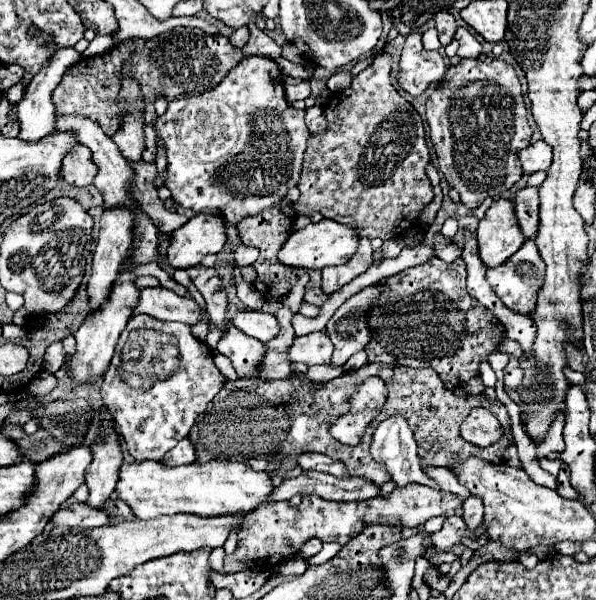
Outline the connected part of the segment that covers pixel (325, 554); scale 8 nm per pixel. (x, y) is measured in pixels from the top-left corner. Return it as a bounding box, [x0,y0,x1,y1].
[307,543,341,565]

